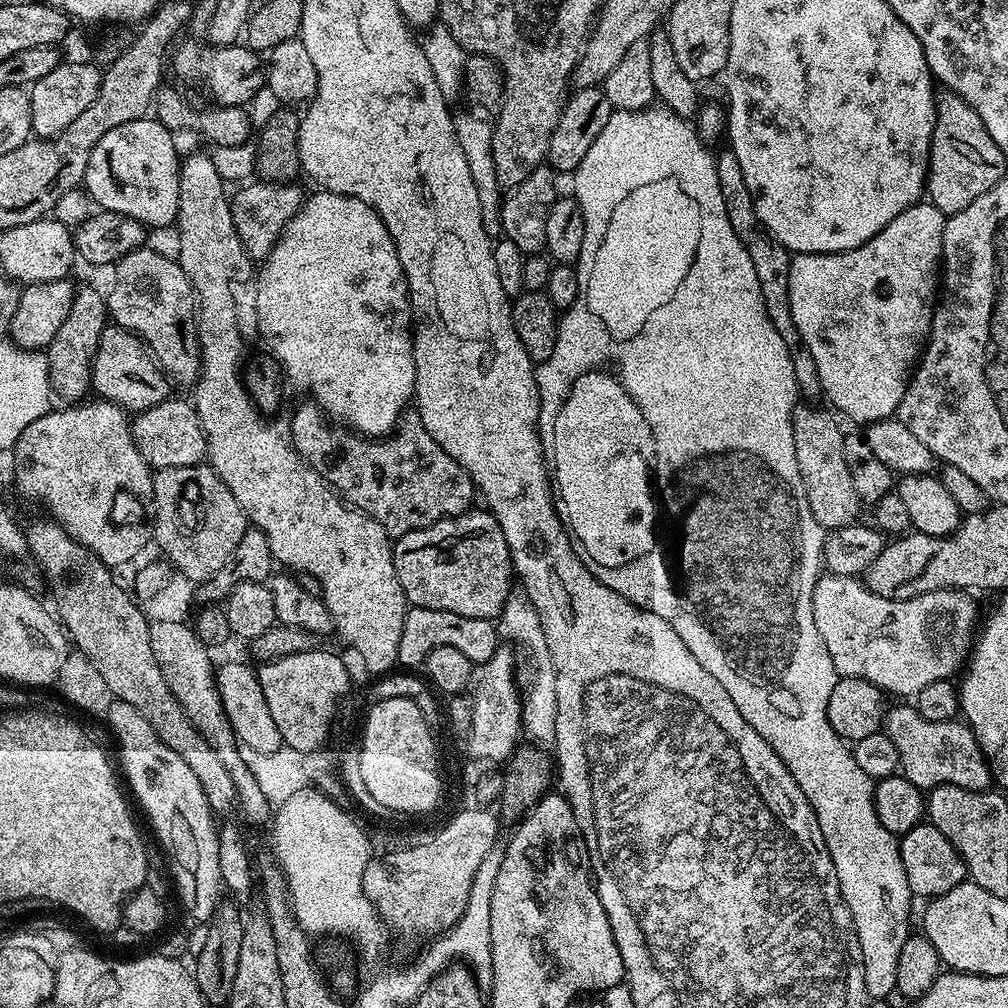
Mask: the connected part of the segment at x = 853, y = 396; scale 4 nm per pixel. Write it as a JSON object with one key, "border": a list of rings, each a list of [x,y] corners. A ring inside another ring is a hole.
{"border":[[[917,202],[911,204],[906,210],[902,210],[902,214],[898,214],[898,218],[894,218],[890,222],[886,222],[886,226],[882,230],[878,230],[878,234],[874,234],[874,238],[870,238],[862,246],[858,246],[854,250],[846,250],[845,252],[801,252],[793,255],[792,265],[790,266],[790,314],[794,318],[794,326],[798,326],[798,334],[802,334],[802,342],[806,342],[806,350],[810,350],[811,356],[814,358],[814,366],[818,366],[818,382],[820,383],[820,391],[823,399],[829,400],[838,411],[844,416],[849,416],[854,423],[859,426],[867,426],[874,421],[886,420],[897,415],[902,398],[908,389],[908,381],[912,379],[913,371],[928,343],[928,336],[932,333],[932,314],[938,303],[938,281],[942,276],[942,257],[944,254],[944,221],[946,217],[942,210],[938,210],[938,206],[934,206],[930,202]]]}

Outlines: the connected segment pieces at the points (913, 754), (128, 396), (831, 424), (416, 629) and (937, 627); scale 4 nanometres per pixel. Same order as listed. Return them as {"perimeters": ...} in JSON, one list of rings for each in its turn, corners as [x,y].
{"perimeters":[[[[911,703],[897,704],[900,704],[897,708],[887,709],[882,728],[890,738],[890,742],[894,742],[894,750],[898,750],[899,771],[910,782],[914,782],[914,786],[918,786],[921,790],[931,790],[949,784],[983,792],[993,783],[988,762],[980,753],[976,735],[972,733],[967,723],[959,719],[926,722],[926,718],[922,718]]],[[[106,326],[102,330],[96,357],[92,359],[92,388],[99,399],[109,400],[132,414],[158,406],[170,396],[170,381],[144,341],[133,332],[115,326]]],[[[798,406],[792,412],[794,458],[798,458],[798,470],[802,474],[810,514],[814,514],[825,530],[835,530],[857,523],[859,516],[856,515],[862,509],[862,502],[846,466],[845,433],[840,432],[839,426],[816,407],[820,406]]],[[[409,607],[402,622],[402,638],[398,638],[398,661],[405,669],[416,670],[438,646],[454,646],[454,650],[462,650],[473,665],[485,664],[498,647],[496,641],[498,628],[493,621],[482,618],[462,618],[462,614],[450,614],[450,610],[426,610]]],[[[831,574],[821,575],[812,592],[814,622],[837,675],[862,678],[878,686],[889,697],[900,696],[896,698],[914,698],[925,686],[930,686],[930,682],[952,680],[955,672],[957,675],[965,667],[982,616],[976,609],[975,598],[968,590],[943,588],[918,594],[909,600],[891,600],[871,592],[863,579]]]]}

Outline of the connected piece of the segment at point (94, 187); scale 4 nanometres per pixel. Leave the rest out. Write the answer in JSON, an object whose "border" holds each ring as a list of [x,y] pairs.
{"border":[[[155,118],[126,122],[102,134],[90,154],[83,183],[95,207],[106,212],[120,212],[149,229],[175,225],[182,159],[181,153],[176,153],[176,140],[172,131]]]}

